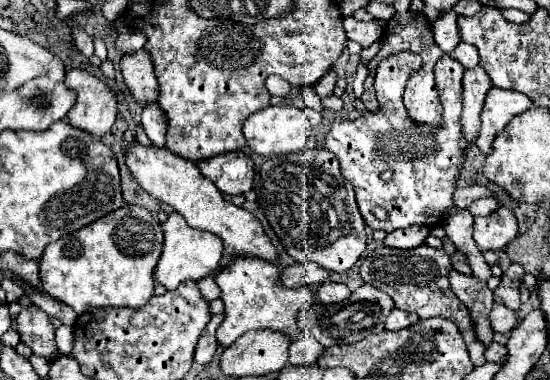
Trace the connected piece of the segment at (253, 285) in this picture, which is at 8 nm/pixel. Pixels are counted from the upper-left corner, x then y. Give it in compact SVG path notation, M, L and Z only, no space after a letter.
M236 256L226 268L220 268L214 276L214 282L220 288L220 298L224 302L224 320L216 332L216 338L222 346L230 346L236 338L240 338L248 330L270 328L284 332L292 340L302 336L302 330L296 324L296 316L314 304L316 296L308 286L286 288L280 284L280 268L256 256Z

